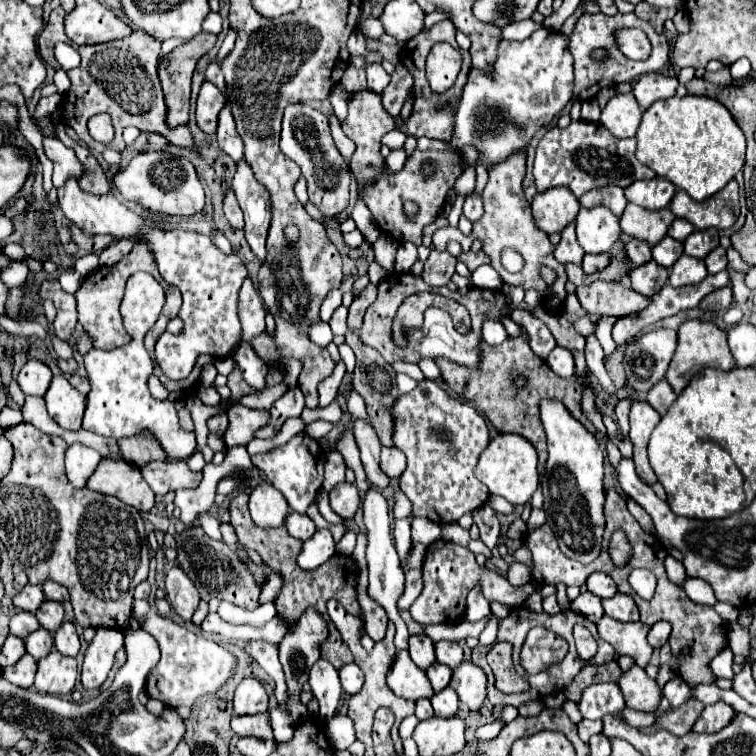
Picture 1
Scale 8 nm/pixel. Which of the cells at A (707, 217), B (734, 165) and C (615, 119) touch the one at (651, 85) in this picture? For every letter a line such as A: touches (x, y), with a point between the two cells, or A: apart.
A: apart
B: touches (657, 101)
C: touches (636, 100)

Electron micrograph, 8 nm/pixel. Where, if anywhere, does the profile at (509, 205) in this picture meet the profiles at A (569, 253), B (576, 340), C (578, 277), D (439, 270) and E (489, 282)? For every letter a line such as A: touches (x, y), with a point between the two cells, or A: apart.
A: touches (556, 258)
B: touches (550, 312)
C: touches (566, 272)
D: touches (439, 249)
E: touches (497, 272)

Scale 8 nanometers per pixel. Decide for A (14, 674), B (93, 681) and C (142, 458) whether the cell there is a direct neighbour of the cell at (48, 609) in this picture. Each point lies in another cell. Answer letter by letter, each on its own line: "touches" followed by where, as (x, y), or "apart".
A: apart
B: apart
C: apart

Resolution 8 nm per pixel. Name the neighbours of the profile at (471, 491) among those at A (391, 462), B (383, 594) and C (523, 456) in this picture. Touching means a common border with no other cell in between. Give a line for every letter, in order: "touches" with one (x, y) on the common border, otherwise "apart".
A: touches (405, 459)
B: touches (393, 541)
C: touches (474, 468)

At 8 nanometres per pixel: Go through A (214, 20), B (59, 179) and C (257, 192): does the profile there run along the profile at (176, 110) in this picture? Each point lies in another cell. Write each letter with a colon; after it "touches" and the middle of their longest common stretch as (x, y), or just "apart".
A: touches (209, 32)
B: apart
C: apart

